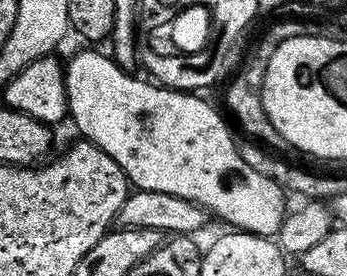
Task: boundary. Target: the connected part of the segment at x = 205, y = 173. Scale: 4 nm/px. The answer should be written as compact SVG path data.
M86 47L83 53L76 54L64 65L68 117L71 122L74 120L75 127L82 132L79 134L112 155L135 190L160 191L188 199L202 206L207 214L214 216L215 213L235 230L273 238L288 212L287 194L282 186L260 175L260 171L252 171L252 167L240 159L239 142L234 141L221 115L202 98L205 96L194 91L167 89L149 80L141 81L133 77L133 72L119 67L113 56L106 54L105 57L90 49L93 48Z

